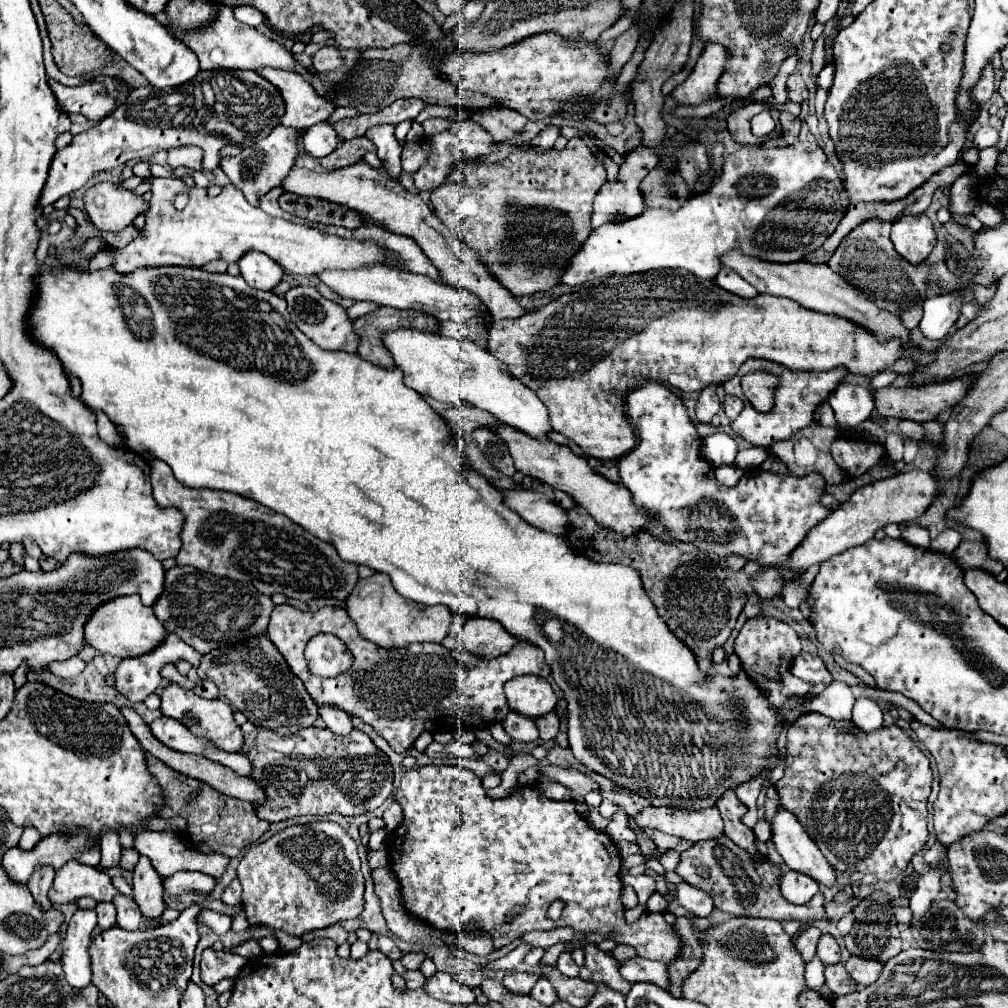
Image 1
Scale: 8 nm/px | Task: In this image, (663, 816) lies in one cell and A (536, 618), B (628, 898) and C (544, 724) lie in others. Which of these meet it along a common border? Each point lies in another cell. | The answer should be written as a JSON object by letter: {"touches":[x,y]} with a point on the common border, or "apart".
{"A":{"touches":[680,807]},"B":"apart","C":"apart"}

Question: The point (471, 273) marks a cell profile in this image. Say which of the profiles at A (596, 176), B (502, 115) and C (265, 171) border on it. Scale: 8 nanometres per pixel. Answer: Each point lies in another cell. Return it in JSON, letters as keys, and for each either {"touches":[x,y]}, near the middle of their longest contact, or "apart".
{"A":{"touches":[474,251]},"B":"apart","C":{"touches":[287,175]}}

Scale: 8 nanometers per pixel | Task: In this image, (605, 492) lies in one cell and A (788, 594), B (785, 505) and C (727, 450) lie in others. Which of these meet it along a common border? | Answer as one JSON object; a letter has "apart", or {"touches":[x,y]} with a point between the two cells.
{"A":"apart","B":{"touches":[633,502]},"C":"apart"}

